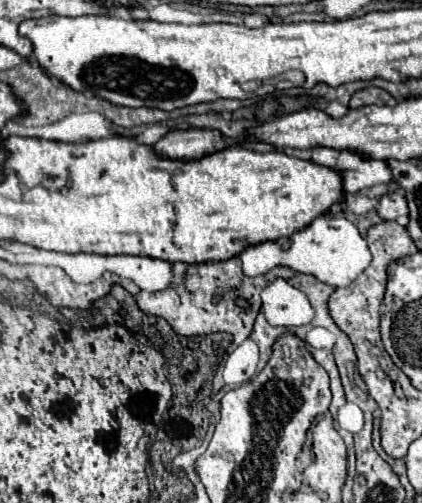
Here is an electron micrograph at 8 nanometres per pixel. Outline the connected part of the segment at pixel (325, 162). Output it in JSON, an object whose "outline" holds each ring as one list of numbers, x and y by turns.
{"outline":[[314,148,314,150,312,150,312,160,314,160,316,164,334,168,338,154,340,154,340,152,334,150,334,148]]}

